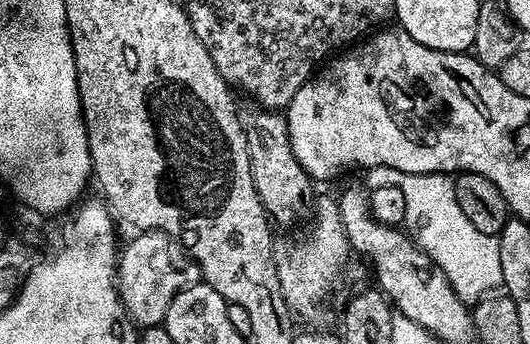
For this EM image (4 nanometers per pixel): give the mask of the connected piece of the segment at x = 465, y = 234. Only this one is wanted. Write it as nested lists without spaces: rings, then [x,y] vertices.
[[[371,168],[365,176],[365,183],[370,186],[400,186],[406,203],[405,231],[412,234],[414,243],[432,258],[436,266],[440,266],[440,270],[444,270],[452,290],[456,290],[467,306],[491,295],[497,289],[494,287],[502,284],[498,237],[480,234],[480,230],[464,218],[464,210],[460,210],[460,202],[456,202],[453,181],[447,175],[441,172],[408,174],[394,168]]]

